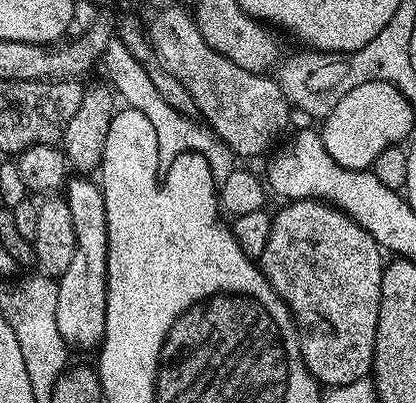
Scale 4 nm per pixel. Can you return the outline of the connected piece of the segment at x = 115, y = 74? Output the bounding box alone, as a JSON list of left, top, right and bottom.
[101,37,233,181]

